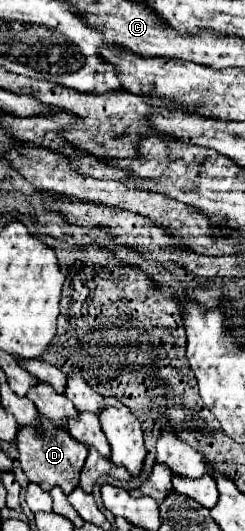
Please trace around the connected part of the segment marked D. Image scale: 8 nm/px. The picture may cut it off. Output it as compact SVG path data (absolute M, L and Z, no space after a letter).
M40 414L40 430L36 426L20 426L16 436L18 460L30 482L40 484L44 490L60 486L64 494L70 494L78 486L80 470L88 456L88 448L70 436L68 428L60 428Z

